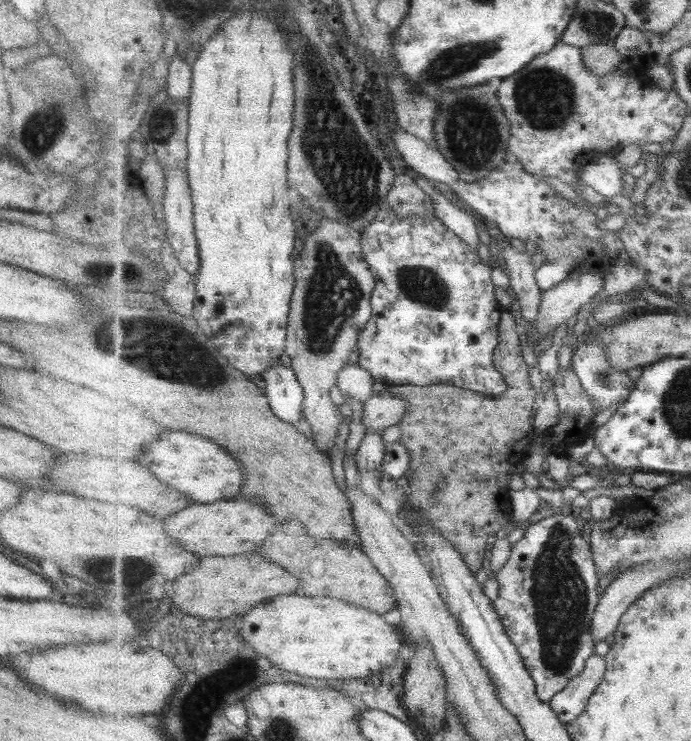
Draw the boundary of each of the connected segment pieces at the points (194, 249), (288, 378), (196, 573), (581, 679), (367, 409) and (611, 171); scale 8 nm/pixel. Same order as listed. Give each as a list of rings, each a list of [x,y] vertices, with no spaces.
[[[174,168],[165,170],[167,179],[167,190],[164,198],[164,219],[168,228],[168,241],[173,247],[174,255],[179,259],[181,266],[187,273],[198,277],[201,270],[201,259],[199,258],[199,243],[195,236],[194,202],[192,201],[191,187],[187,168]]]
[[[274,362],[263,378],[266,380],[264,394],[277,417],[297,425],[304,418],[304,388],[294,369]]]
[[[237,554],[231,558],[223,558],[223,556],[201,558],[191,574],[185,574],[175,582],[177,608],[189,608],[189,614],[207,620],[245,614],[255,604],[273,596],[291,594],[297,588],[299,588],[299,580],[295,576],[291,576],[285,568],[265,560],[261,554]]]
[[[594,654],[586,662],[586,669],[552,698],[550,704],[561,722],[568,725],[586,711],[590,696],[602,683],[606,670],[606,657]]]
[[[388,389],[374,395],[364,402],[362,424],[365,432],[382,432],[389,426],[399,424],[407,414],[409,404]]]
[[[605,154],[597,156],[580,170],[580,180],[592,186],[599,194],[606,197],[625,195],[627,187],[625,180],[618,180],[617,167],[618,157]]]

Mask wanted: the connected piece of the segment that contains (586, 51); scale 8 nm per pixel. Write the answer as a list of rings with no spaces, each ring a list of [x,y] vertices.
[[[615,41],[584,46],[582,53],[589,72],[599,77],[611,74],[617,68],[615,66],[623,60],[622,54],[615,46]]]

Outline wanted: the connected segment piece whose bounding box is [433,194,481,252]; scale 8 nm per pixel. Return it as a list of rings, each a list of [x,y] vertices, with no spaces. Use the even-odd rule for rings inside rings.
[[[433,194],[434,209],[436,216],[441,222],[452,230],[457,236],[460,236],[471,248],[473,252],[479,252],[479,230],[473,215],[468,209],[458,208],[452,201],[449,201],[444,195]]]

